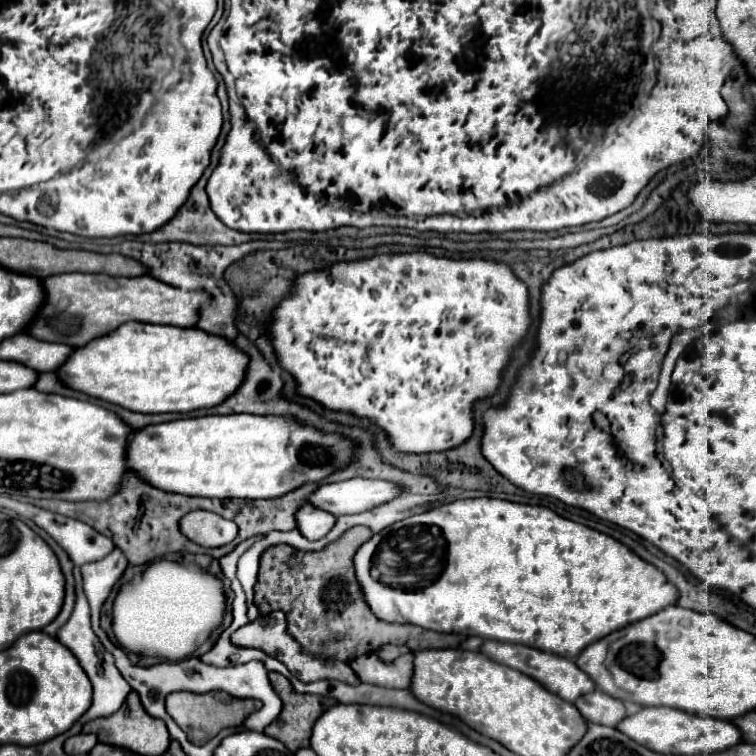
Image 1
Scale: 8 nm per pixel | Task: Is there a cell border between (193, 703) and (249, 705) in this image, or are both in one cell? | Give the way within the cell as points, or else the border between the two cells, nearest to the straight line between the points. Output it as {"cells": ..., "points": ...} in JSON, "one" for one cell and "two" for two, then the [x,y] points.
{"cells":"one","points":[[221,709]]}

